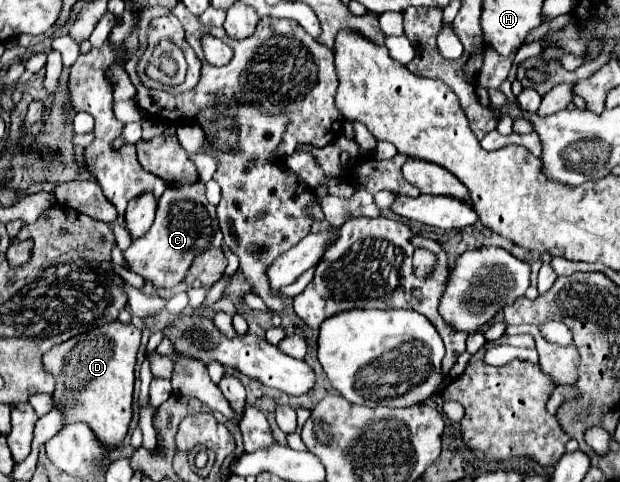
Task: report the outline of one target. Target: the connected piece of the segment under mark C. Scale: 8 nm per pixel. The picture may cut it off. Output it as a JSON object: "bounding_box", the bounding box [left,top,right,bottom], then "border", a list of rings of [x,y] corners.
{"bounding_box":[123,181,221,287],"border":[[[197,181],[183,183],[181,187],[167,187],[159,199],[155,223],[143,237],[135,239],[123,255],[129,269],[139,273],[143,279],[153,281],[157,287],[173,287],[185,279],[193,255],[213,247],[221,247],[215,205],[205,199],[205,185]]]}

